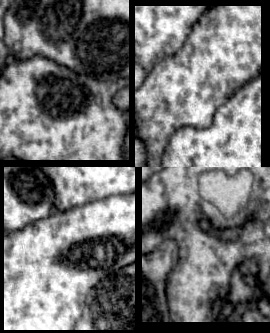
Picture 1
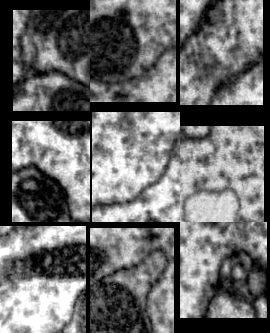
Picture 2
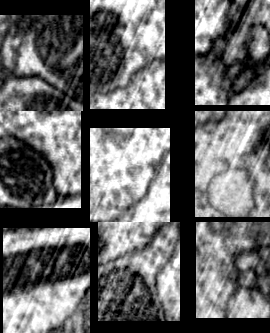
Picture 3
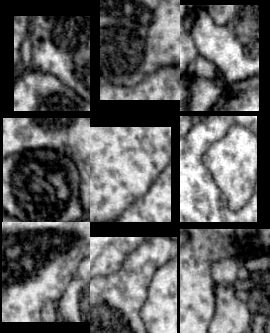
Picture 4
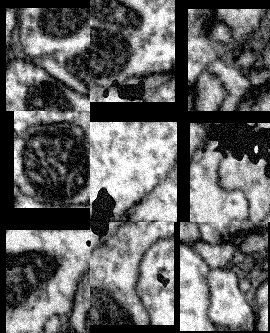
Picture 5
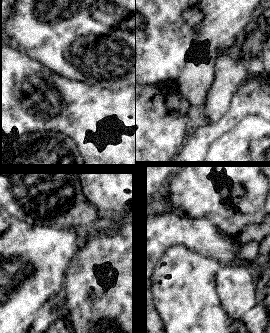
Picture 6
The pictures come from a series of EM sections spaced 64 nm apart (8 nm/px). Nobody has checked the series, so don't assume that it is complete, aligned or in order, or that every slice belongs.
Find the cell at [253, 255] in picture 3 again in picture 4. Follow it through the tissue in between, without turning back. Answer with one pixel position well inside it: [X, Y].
[225, 272]

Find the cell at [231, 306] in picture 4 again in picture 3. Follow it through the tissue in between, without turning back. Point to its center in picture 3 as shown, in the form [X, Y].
[248, 309]

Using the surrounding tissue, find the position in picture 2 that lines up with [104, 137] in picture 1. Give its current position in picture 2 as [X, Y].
[113, 144]

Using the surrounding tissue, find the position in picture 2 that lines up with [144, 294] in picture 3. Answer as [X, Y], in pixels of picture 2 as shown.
[131, 311]

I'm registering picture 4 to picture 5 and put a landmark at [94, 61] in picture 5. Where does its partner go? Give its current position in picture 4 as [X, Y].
[108, 59]

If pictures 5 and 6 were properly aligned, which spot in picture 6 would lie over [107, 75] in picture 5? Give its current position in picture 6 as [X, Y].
[113, 81]

